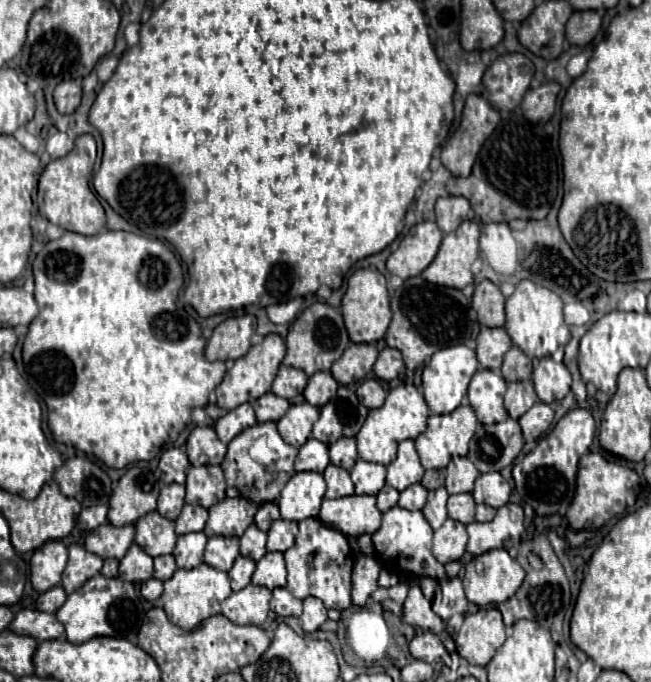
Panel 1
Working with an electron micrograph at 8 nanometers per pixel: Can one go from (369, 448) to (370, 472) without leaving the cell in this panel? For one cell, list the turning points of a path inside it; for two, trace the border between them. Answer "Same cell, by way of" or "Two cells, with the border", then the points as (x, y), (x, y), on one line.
Two cells, with the border (358, 458), (364, 459), (365, 461), (381, 463), (381, 465), (386, 466)

